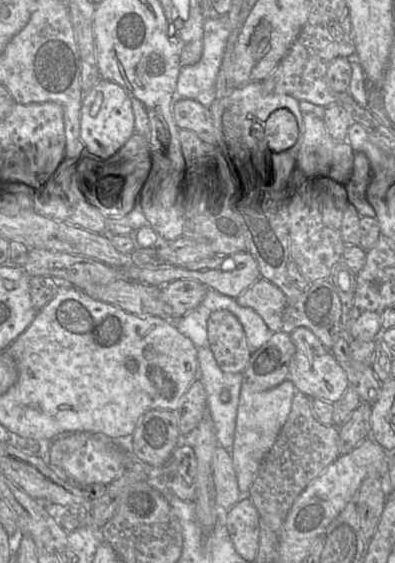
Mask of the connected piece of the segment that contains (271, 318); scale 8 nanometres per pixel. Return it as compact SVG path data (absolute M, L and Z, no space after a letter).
M260 277L236 298L236 302L255 310L271 331L281 331L283 312L289 300L272 282Z

